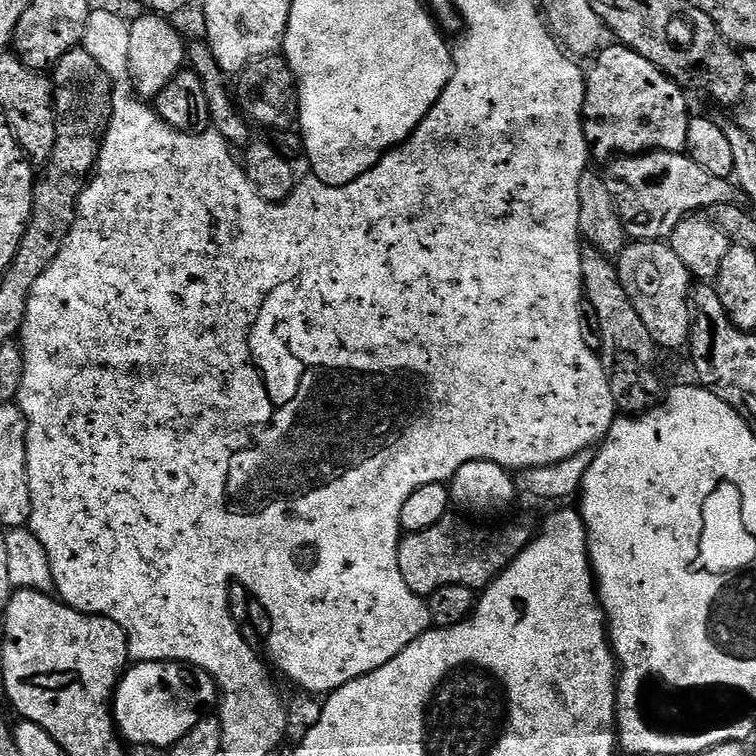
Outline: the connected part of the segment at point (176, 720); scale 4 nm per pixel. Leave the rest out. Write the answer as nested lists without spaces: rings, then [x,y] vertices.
[[[146,660],[133,663],[121,677],[114,697],[114,715],[118,730],[129,745],[145,744],[148,748],[164,748],[164,750],[168,750],[202,719],[205,713],[211,709],[208,707],[212,703],[215,705],[217,700],[216,680],[206,670],[193,668],[191,664],[183,662]]]

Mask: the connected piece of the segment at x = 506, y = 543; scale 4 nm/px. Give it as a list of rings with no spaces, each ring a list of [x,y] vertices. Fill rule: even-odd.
[[[451,519],[443,520],[430,526],[430,530],[407,533],[400,541],[398,564],[402,576],[422,597],[451,584],[477,590],[487,588],[534,539],[534,532],[524,524],[508,524],[497,532],[475,532],[472,528],[452,528],[452,523]]]

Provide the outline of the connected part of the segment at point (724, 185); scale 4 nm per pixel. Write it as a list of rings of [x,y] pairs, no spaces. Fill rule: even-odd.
[[[642,152],[639,156],[621,155],[609,164],[612,165],[608,168],[606,179],[610,192],[614,194],[626,230],[633,241],[667,241],[678,226],[678,222],[682,222],[686,217],[701,210],[715,210],[719,204],[735,204],[742,196],[739,187],[731,179],[715,177],[693,160],[691,155],[684,152]]]

